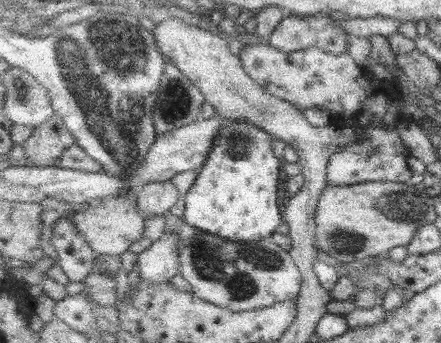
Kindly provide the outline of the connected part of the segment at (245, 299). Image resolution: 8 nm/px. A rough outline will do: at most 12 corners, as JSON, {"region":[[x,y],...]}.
{"region":[[165,215],[194,297],[235,312],[294,301],[271,238],[231,241]]}

